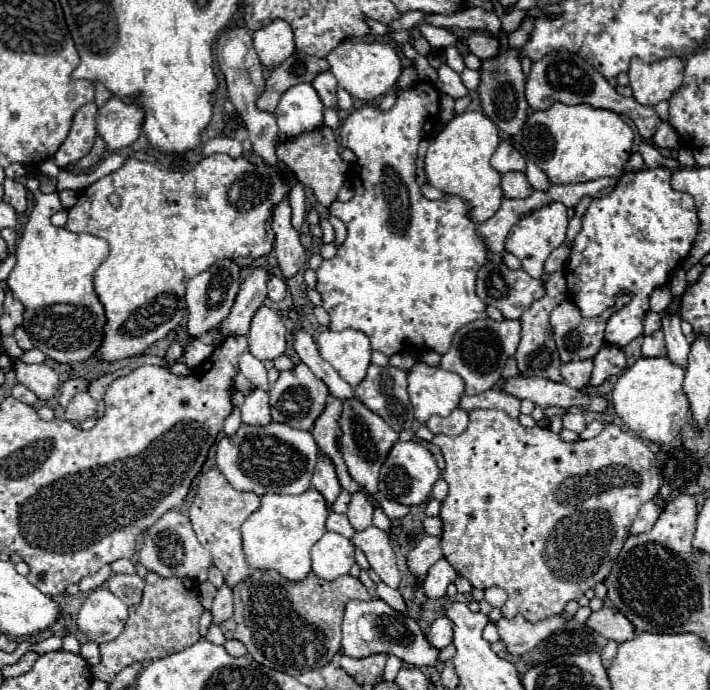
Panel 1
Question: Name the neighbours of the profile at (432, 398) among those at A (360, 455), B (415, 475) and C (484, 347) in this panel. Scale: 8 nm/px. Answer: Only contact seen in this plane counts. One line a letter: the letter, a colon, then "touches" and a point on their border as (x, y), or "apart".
A: apart
B: apart
C: touches (457, 374)

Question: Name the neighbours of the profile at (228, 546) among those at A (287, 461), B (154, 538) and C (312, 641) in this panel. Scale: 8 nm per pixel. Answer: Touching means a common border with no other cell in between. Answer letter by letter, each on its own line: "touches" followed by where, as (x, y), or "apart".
A: touches (233, 486)
B: touches (198, 540)
C: touches (243, 581)

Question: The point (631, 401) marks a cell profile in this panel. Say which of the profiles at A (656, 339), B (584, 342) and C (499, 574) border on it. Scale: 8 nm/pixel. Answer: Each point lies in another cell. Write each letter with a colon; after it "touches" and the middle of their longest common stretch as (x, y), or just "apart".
A: touches (654, 356)
B: apart
C: touches (634, 433)

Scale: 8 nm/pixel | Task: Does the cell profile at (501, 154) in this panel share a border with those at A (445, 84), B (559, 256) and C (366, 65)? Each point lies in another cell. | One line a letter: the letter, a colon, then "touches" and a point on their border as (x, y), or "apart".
A: apart
B: apart
C: apart

